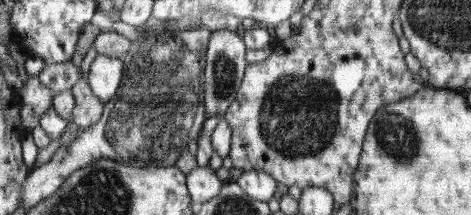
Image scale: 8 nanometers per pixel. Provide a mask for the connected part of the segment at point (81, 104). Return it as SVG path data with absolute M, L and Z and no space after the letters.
M80 77L72 87L71 92L75 96L75 109L72 121L80 127L86 129L94 125L101 117L105 103L102 103L93 94L88 80Z

